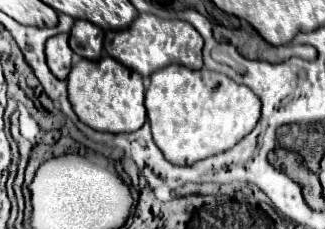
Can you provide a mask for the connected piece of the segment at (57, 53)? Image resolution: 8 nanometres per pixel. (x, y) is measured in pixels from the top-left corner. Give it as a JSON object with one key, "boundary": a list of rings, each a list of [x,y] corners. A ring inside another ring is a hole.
{"boundary":[[[59,33],[45,43],[45,55],[47,55],[47,65],[53,71],[55,77],[67,79],[69,69],[71,69],[71,49],[67,43],[67,33]]]}

